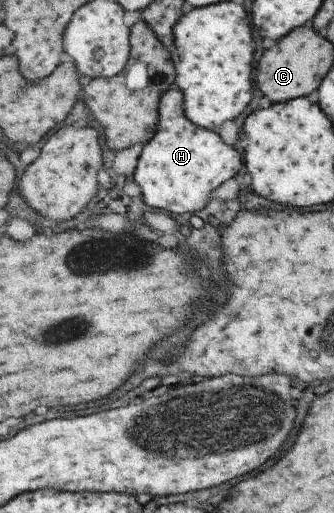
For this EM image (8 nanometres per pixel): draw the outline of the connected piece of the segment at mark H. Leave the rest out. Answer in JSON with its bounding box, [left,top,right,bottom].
[132,88,243,214]

